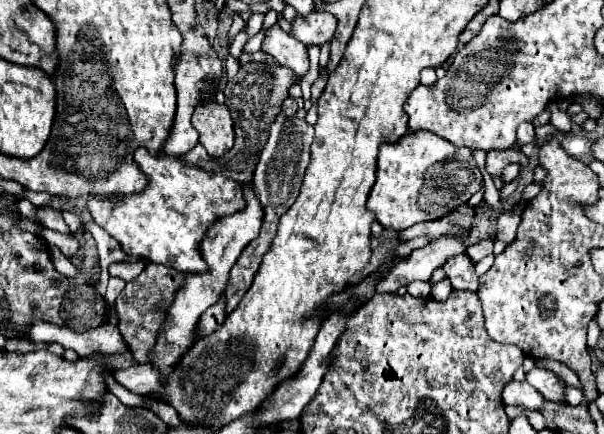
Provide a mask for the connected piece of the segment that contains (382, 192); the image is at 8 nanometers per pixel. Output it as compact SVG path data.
M406 134L398 144L386 144L380 150L378 156L378 180L374 184L374 190L370 192L370 198L366 202L366 208L376 214L376 220L394 232L402 232L416 222L424 220L440 220L458 206L466 204L472 194L476 194L482 188L482 172L474 162L472 150L458 150L456 146L450 146L448 142L442 142L442 138L434 138L434 134Z

